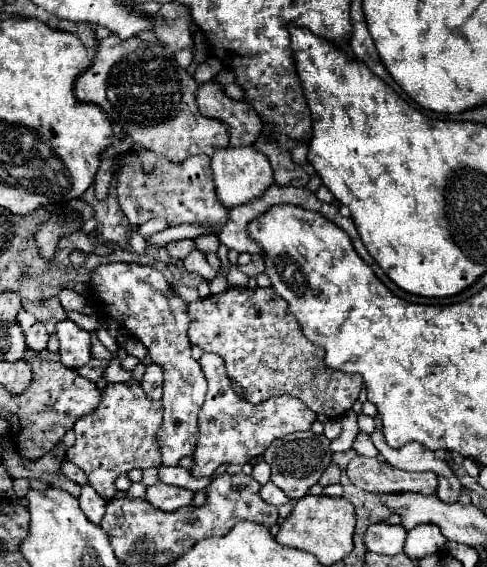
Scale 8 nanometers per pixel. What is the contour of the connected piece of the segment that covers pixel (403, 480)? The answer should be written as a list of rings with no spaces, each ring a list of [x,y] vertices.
[[[355,455],[347,467],[347,475],[353,485],[365,491],[415,491],[423,495],[433,495],[437,491],[437,475],[427,473],[409,473],[391,467],[389,463],[379,463],[375,457]]]

